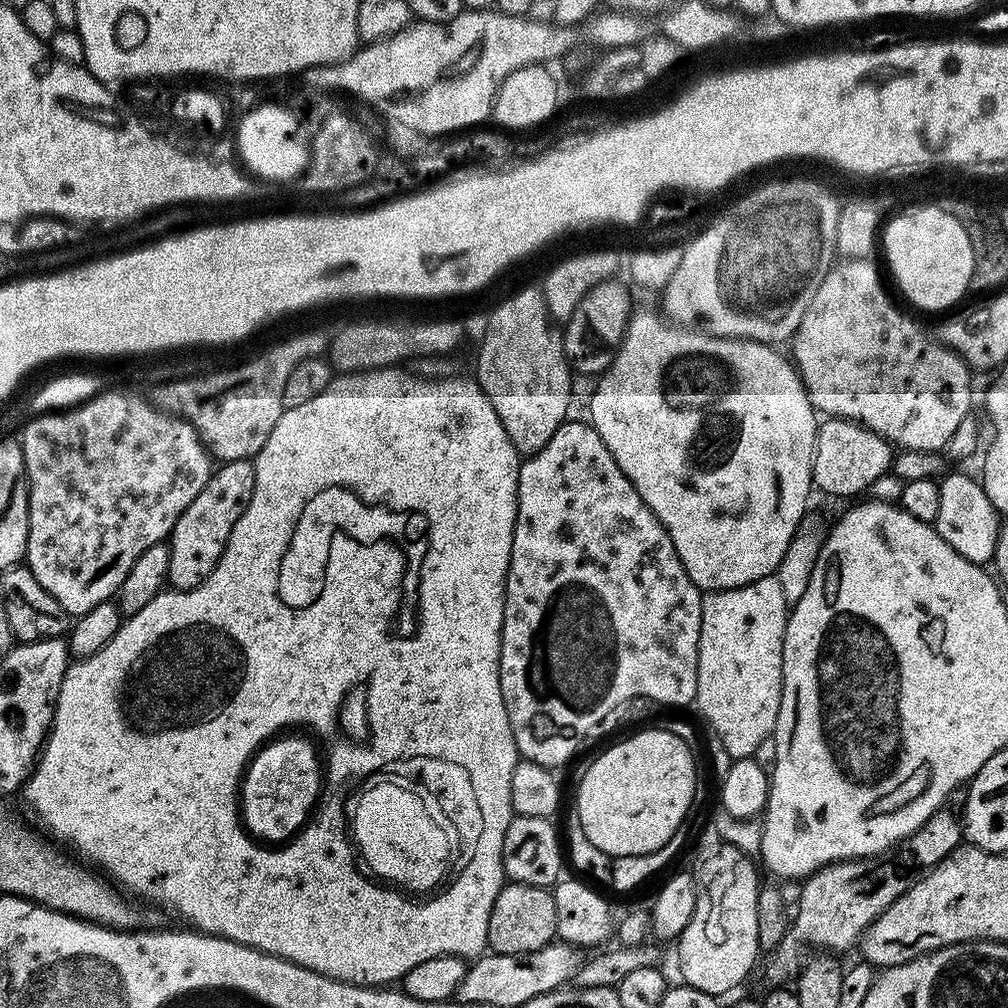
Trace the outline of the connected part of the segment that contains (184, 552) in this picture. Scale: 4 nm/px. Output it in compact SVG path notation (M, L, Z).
M251 459L226 460L217 468L220 469L208 481L203 481L198 498L194 498L194 502L182 510L167 541L170 550L168 584L178 592L196 588L210 578L230 542L230 530L234 530L234 522L242 518L252 497L256 465Z

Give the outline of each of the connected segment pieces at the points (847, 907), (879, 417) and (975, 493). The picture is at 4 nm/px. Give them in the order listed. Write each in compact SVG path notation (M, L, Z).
M948 806L939 808L917 832L899 845L900 864L884 864L860 876L866 866L864 860L838 860L834 864L825 864L807 877L801 883L796 917L789 928L787 925L779 946L771 953L768 976L776 980L772 982L788 982L799 973L802 967L800 955L807 944L832 954L841 954L847 948L855 949L864 931L914 883L913 878L929 871L935 864L941 864L954 849L961 847L962 820L950 809Z
M844 258L825 271L807 301L804 316L791 337L795 371L809 404L825 417L863 425L897 449L936 452L947 449L954 430L969 415L970 368L951 348L931 340L914 321L888 301L880 276L868 258Z
M952 472L945 480L939 481L938 518L935 530L947 544L962 558L984 566L994 557L994 548L998 542L1002 517L990 504L986 491L979 479L971 480L964 472Z

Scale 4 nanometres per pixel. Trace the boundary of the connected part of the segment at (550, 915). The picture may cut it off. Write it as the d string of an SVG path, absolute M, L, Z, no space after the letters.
M508 882L500 890L498 898L494 898L494 906L490 910L488 948L495 954L511 956L542 950L557 939L557 926L558 910L548 888Z

